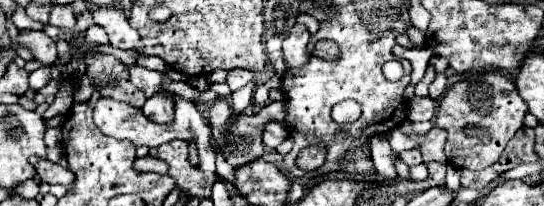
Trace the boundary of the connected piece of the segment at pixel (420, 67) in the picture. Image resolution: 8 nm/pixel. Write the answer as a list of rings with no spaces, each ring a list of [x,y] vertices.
[[[396,44],[393,47],[393,54],[400,56],[402,59],[408,59],[412,65],[411,83],[417,84],[424,76],[428,62],[434,56],[433,50],[429,47],[416,47],[413,49],[403,48],[403,46]]]

